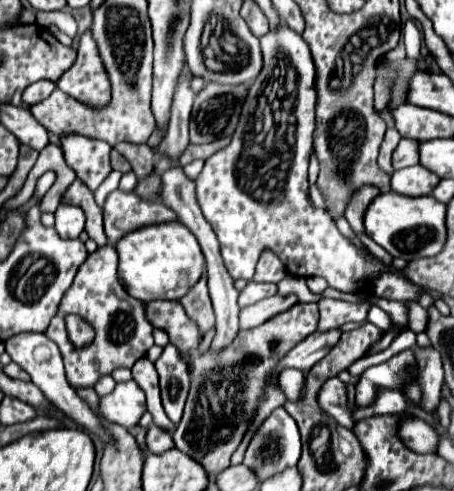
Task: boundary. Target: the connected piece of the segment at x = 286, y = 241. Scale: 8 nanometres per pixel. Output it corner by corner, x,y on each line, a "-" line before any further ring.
282,24
278,32
268,32
262,36
260,46
264,52
264,68
250,86
248,100
242,108
240,124
232,136
232,142
210,156
202,174
196,178
196,196
202,214
218,236
222,258
232,278
252,280
262,250
272,250
294,276
322,276
330,288
346,294
366,292
372,280
376,280
382,272
396,272
396,268
380,262
366,248
352,244
352,240
340,234
332,216
326,210
316,208
310,200
308,160
312,154
312,134
316,128
316,66
310,48
302,36
296,36
296,32
292,32
286,24

